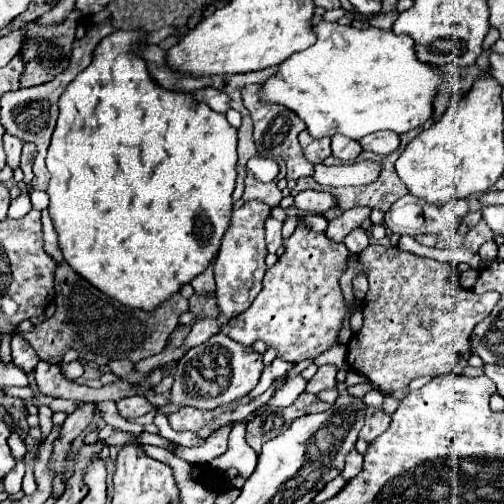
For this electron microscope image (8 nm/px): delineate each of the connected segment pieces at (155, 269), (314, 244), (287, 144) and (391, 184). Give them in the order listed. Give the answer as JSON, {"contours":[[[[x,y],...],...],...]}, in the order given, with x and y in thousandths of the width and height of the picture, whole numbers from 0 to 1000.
{"contours":[[[[280,56],[224,63],[224,71],[212,71],[208,79],[200,79],[200,87],[192,87],[192,103],[185,103],[181,127],[165,143],[157,143],[145,163],[133,167],[117,198],[117,238],[113,238],[109,262],[101,270],[101,290],[93,302],[93,337],[101,341],[93,385],[97,385],[97,425],[117,464],[121,500],[129,516],[145,528],[145,536],[157,540],[165,552],[173,552],[204,583],[236,595],[240,603],[260,607],[260,611],[280,611],[280,615],[304,615],[327,591],[347,583],[359,563],[379,560],[391,544],[399,544],[435,496],[438,472],[454,448],[454,433],[462,417],[458,385],[466,377],[466,353],[470,353],[470,341],[466,341],[470,258],[450,242],[446,226],[423,222],[411,206],[391,206],[391,198],[383,198],[383,187],[323,175],[300,155],[292,123],[280,111],[280,99],[292,91],[292,87],[280,87],[288,71],[296,67],[280,63]]],[[[593,444],[581,468],[562,476],[562,488],[562,508],[530,536],[518,583],[486,619],[446,639],[435,659],[482,687],[502,687],[518,675],[546,690],[554,710],[585,722],[609,710],[621,714],[673,683],[681,635],[696,631],[700,619],[716,619],[720,603],[712,595],[685,599],[673,571],[673,552],[688,532],[688,492],[681,480],[661,480],[641,460],[613,460]]],[[[490,167],[482,175],[482,202],[490,218],[498,222],[498,234],[506,246],[506,286],[510,286],[514,306],[526,313],[562,313],[569,325],[569,357],[621,349],[625,333],[601,310],[593,278],[589,278],[593,262],[605,258],[605,242],[585,222],[573,222],[573,214],[558,214],[558,206],[526,206],[518,198],[518,167]]],[[[815,258],[808,266],[796,270],[796,294],[788,294],[780,306],[772,310],[744,310],[732,302],[716,302],[712,313],[704,321],[724,321],[724,317],[740,317],[756,325],[756,341],[748,349],[744,361],[724,365],[724,369],[692,369],[692,373],[653,373],[653,381],[665,389],[669,409],[677,417],[692,417],[700,409],[732,409],[732,413],[752,413],[760,421],[768,421],[776,413],[776,405],[784,397],[792,397],[796,389],[808,385],[804,365],[792,357],[788,341],[784,341],[784,317],[792,313],[792,306],[800,302],[800,294],[827,270],[827,258]]]]}

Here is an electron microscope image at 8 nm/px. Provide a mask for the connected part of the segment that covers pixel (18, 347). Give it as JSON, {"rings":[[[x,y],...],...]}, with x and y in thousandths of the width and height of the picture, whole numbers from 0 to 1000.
{"rings":[[[26,659],[22,667],[22,694],[26,694],[26,722],[46,730],[50,738],[69,734],[77,706],[65,698],[65,690],[58,690],[58,683],[50,683],[50,675],[42,675],[38,659]]]}

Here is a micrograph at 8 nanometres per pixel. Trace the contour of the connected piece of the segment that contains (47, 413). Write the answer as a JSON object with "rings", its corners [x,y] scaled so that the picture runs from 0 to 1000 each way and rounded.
{"rings":[[[73,802],[73,810],[77,810],[77,833],[81,833],[81,853],[85,853],[85,861],[89,861],[89,865],[97,865],[97,857],[101,857],[101,845],[105,845],[105,817],[101,817],[101,813],[93,810],[93,806],[85,806],[85,802]]]}

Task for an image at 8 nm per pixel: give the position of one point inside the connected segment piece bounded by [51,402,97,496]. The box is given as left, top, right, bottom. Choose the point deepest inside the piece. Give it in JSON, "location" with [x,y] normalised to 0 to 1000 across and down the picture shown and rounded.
{"location":[153,835]}

